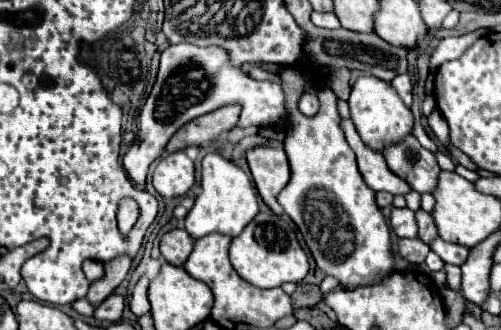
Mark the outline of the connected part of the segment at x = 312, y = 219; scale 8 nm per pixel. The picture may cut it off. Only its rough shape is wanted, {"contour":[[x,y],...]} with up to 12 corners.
{"contour":[[283,68],[279,194],[319,270],[343,288],[379,284],[391,238],[321,90],[307,118],[305,78]]}

